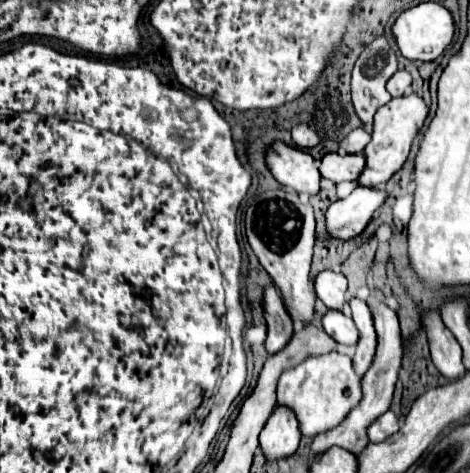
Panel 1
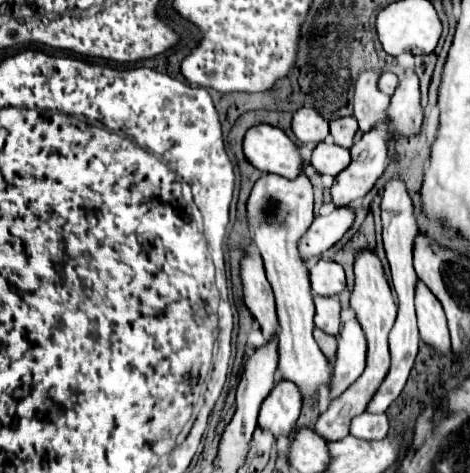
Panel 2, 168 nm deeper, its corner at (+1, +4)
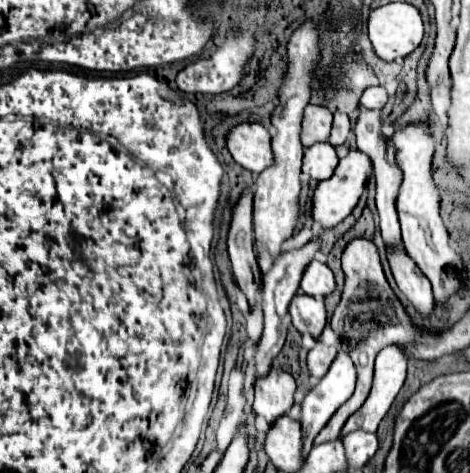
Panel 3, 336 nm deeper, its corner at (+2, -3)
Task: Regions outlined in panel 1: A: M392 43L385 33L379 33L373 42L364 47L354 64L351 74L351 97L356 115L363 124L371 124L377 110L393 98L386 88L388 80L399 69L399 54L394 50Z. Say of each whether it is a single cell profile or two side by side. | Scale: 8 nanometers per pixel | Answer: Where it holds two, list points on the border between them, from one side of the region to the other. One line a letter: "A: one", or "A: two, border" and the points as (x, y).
A: one

